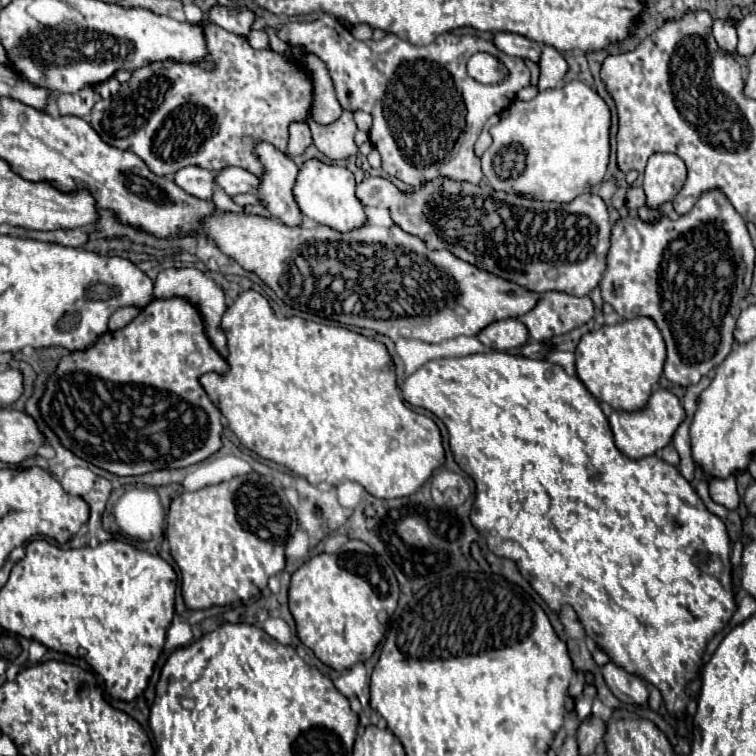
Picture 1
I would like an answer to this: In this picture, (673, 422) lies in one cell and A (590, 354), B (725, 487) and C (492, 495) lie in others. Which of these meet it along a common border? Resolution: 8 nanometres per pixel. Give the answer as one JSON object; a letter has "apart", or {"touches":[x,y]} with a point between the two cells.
{"A":{"touches":[637,410]},"B":"apart","C":{"touches":[620,449]}}

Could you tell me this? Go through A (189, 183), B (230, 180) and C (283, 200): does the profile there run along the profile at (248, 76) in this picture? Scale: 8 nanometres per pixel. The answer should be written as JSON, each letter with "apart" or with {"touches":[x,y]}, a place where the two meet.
{"A":{"touches":[193,165]},"B":{"touches":[238,166]},"C":{"touches":[256,155]}}

